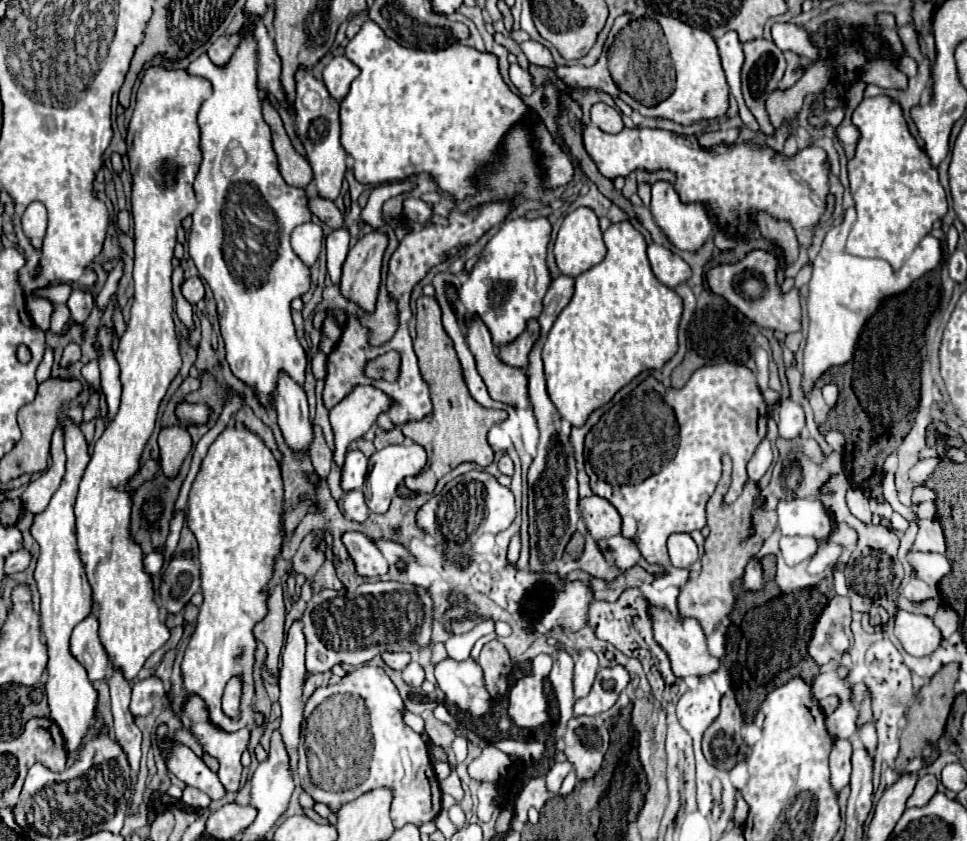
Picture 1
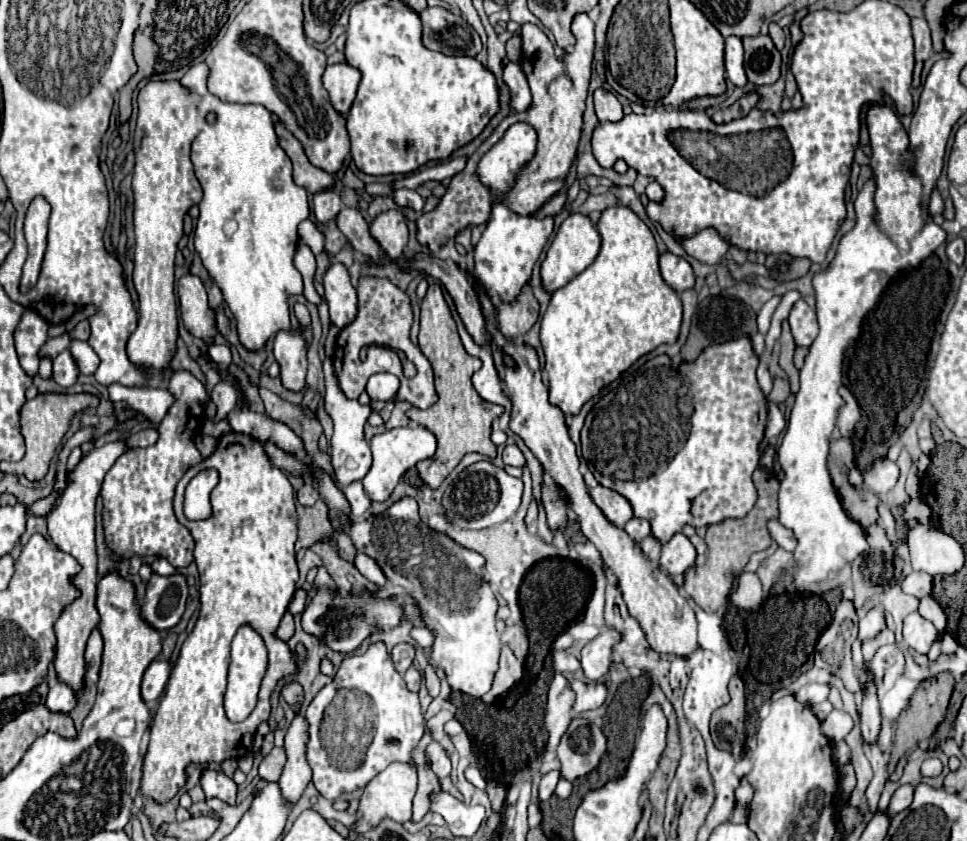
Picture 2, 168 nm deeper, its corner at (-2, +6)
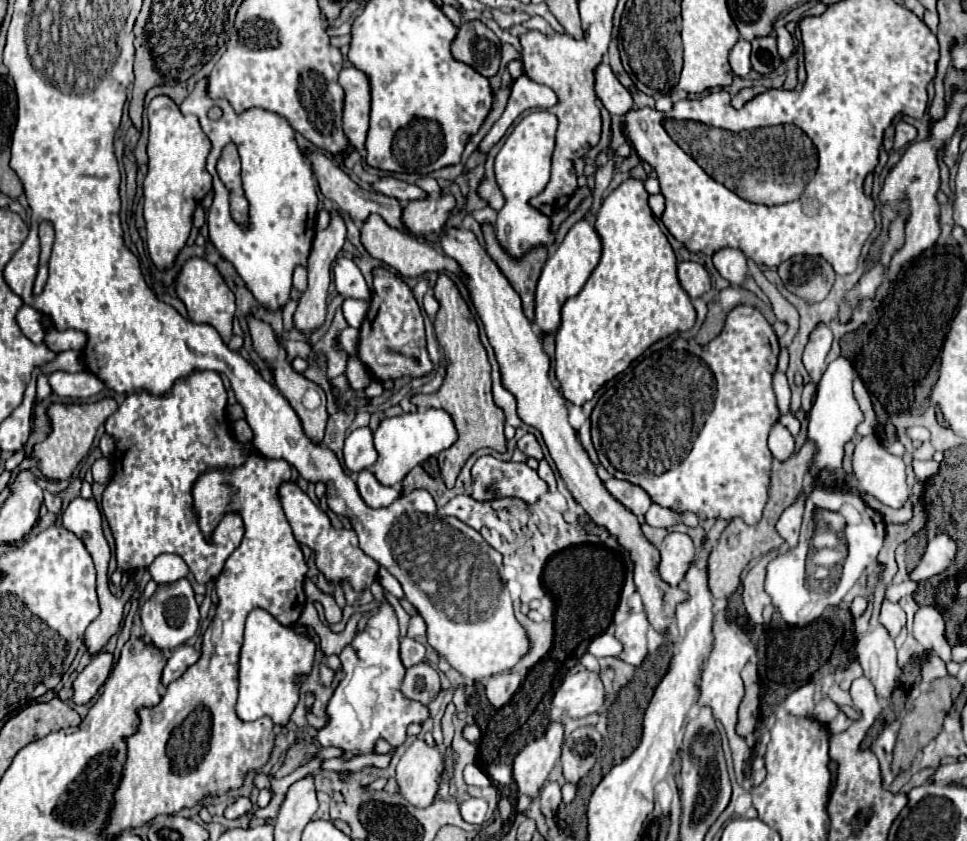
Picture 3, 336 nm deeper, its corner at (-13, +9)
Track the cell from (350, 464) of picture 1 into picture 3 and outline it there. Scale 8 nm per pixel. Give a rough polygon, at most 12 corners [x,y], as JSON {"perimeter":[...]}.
{"perimeter":[[369,427],[345,439],[345,465],[359,473],[377,461]]}

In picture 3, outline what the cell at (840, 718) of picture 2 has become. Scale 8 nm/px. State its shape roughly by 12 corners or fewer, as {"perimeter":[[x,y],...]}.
{"perimeter":[[839,713],[827,727],[841,733],[851,725],[845,713]]}

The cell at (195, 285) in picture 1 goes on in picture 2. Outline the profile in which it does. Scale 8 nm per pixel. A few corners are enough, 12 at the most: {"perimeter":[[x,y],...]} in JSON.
{"perimeter":[[194,274],[178,280],[182,322],[192,336],[212,344],[214,312]]}

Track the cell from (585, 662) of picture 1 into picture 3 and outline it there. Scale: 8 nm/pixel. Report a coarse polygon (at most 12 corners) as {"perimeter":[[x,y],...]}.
{"perimeter":[[633,613],[615,637],[621,659],[639,667],[647,655],[647,615]]}

